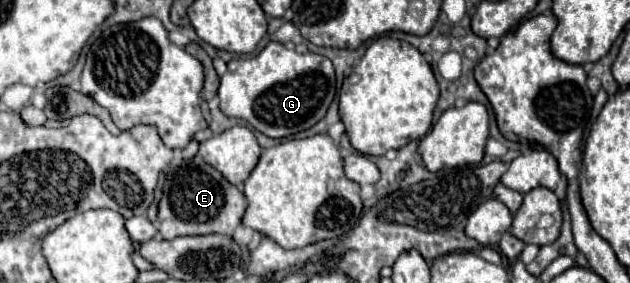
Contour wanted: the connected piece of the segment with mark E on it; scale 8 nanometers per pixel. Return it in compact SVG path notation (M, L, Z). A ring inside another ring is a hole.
M194 157L190 161L184 161L180 167L174 167L168 173L168 181L164 185L164 197L158 207L158 231L162 233L164 239L174 239L180 235L208 235L208 233L220 233L232 237L234 229L242 221L246 203L248 203L246 195L236 185L228 183L218 169L204 163L200 157Z

